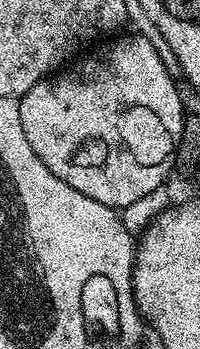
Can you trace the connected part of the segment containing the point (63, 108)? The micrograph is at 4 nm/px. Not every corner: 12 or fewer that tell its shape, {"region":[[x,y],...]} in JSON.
{"region":[[152,40],[17,99],[52,176],[119,212],[175,169],[184,107]]}

